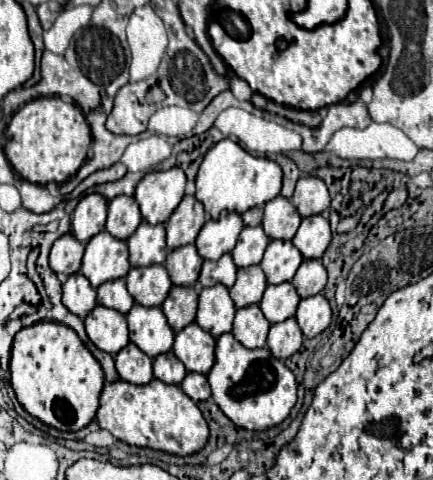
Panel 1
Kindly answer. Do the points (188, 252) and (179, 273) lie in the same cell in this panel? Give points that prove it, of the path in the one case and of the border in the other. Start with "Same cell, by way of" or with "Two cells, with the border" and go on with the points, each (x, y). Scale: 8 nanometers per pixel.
Same cell, by way of (187, 270)

